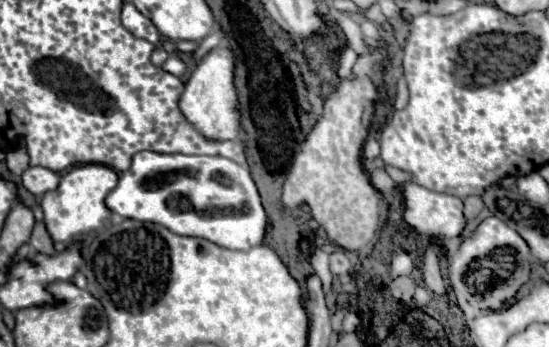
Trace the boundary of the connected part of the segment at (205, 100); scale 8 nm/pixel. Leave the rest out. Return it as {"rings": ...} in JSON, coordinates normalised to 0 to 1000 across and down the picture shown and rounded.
{"rings":[[[397,130],[379,147],[346,216],[339,256],[328,280],[328,314],[335,337],[379,401],[430,401],[437,395],[437,320],[426,251],[430,159],[419,135]]]}

